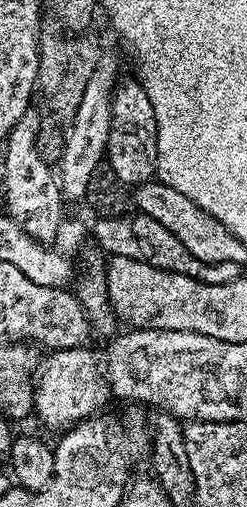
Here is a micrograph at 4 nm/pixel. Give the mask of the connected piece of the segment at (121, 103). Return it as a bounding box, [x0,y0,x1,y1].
[106,83,159,186]

